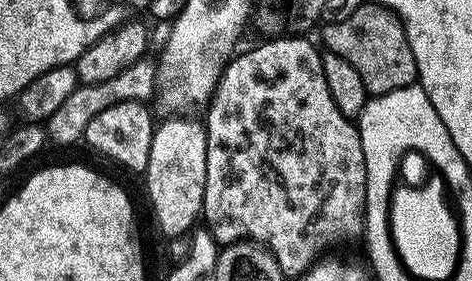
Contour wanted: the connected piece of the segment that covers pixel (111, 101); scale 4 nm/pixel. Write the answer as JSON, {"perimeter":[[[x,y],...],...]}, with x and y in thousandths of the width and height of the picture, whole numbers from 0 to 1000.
{"perimeter":[[[301,217],[278,231],[252,274],[235,274],[235,288],[218,288],[210,302],[165,302],[159,331],[108,402],[108,416],[95,427],[91,463],[100,484],[102,505],[123,509],[129,523],[146,523],[153,509],[172,509],[184,445],[193,445],[197,420],[218,402],[218,388],[235,388],[252,359],[294,359],[307,367],[322,356],[328,338],[328,285],[333,278],[333,242],[316,217]]]}

